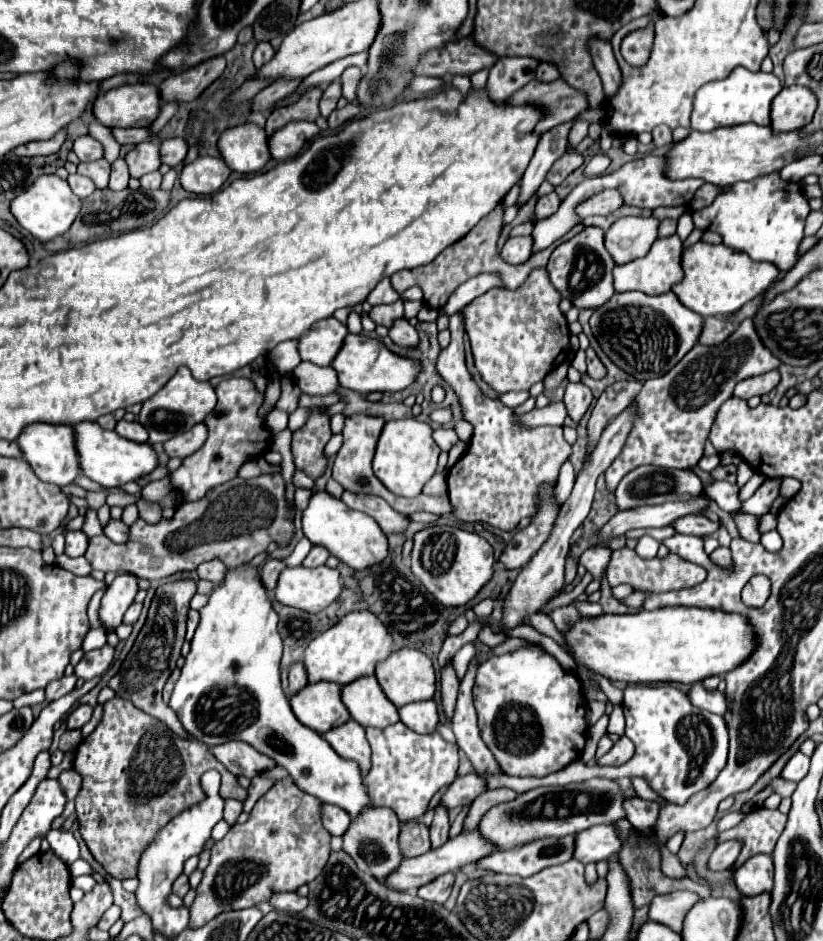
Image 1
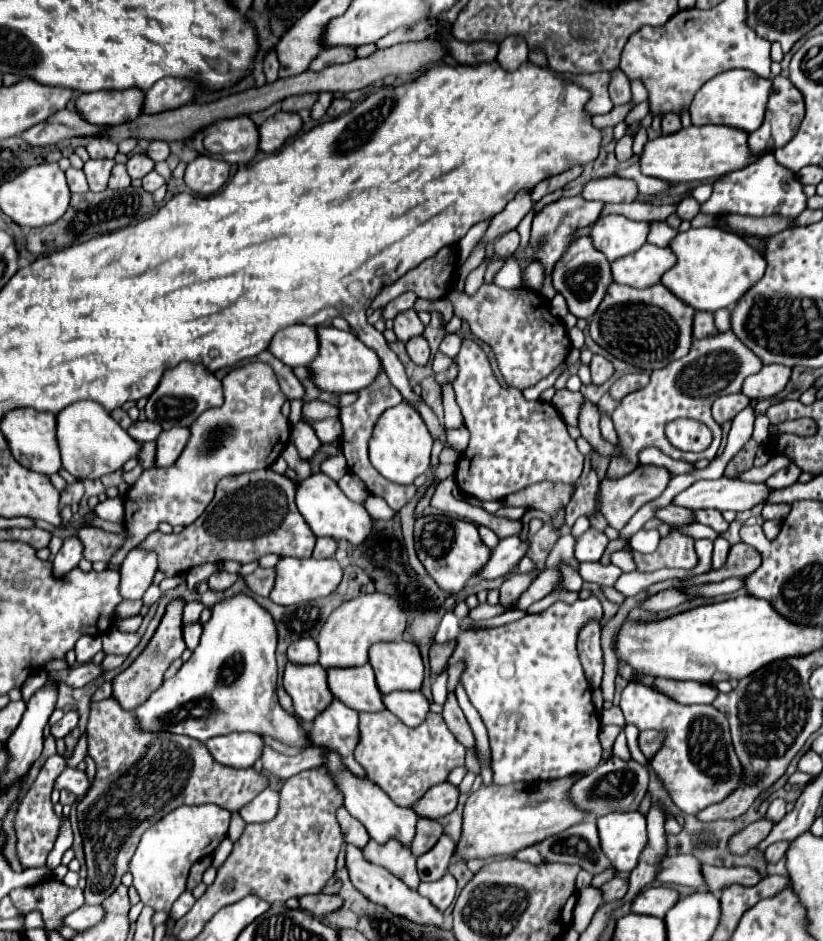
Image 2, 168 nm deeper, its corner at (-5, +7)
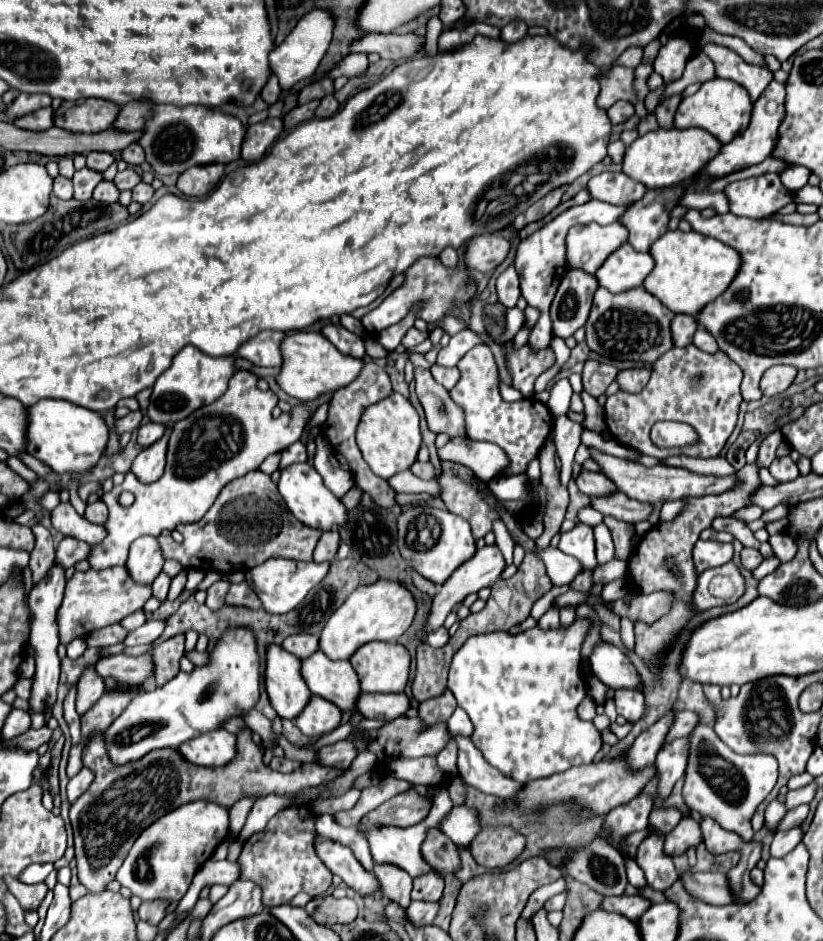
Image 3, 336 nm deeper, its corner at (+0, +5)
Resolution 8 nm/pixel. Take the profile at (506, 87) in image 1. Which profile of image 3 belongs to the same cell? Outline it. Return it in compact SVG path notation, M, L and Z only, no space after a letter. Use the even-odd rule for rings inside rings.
M514 21L514 23L508 23L504 29L502 29L502 35L500 35L500 39L502 41L506 41L506 43L516 43L516 41L520 41L520 39L524 39L526 37L526 25L522 25L520 21Z

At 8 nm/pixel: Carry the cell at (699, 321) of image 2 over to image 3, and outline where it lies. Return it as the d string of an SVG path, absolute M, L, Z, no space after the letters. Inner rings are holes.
M676 315L672 323L672 335L674 335L674 345L676 347L686 347L692 343L692 337L698 329L698 319L692 315Z

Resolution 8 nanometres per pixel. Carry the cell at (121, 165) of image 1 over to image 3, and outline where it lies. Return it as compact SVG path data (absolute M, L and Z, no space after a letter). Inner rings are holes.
M100 181L98 187L94 189L94 199L102 201L102 203L114 203L114 201L118 201L118 195L120 195L120 191L112 181Z

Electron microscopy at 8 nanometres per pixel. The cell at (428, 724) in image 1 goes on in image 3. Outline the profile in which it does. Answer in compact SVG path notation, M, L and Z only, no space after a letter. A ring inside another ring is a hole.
M382 693L382 695L366 695L358 699L358 711L366 715L366 719L392 721L404 717L410 709L410 699L404 693Z

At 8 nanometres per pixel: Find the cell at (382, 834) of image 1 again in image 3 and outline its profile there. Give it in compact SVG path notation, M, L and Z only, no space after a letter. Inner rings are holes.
M374 863L374 875L380 881L380 889L384 899L396 901L402 907L410 905L410 891L412 891L412 877L390 863Z

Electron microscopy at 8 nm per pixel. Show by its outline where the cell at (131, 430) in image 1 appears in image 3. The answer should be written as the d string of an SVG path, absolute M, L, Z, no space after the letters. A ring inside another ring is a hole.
M144 423L144 425L138 427L138 443L142 447L148 447L154 441L158 441L162 437L162 433L164 433L162 425L158 425L158 423Z

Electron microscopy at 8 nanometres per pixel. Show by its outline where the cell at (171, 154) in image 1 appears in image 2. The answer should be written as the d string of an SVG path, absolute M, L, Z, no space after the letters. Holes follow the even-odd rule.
M151 141L147 147L147 157L151 157L153 161L165 161L169 155L169 145L165 141Z

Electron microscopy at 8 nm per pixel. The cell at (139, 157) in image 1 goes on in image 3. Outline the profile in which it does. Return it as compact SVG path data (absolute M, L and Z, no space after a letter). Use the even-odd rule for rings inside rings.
M128 167L128 169L120 171L120 173L114 177L114 183L118 185L120 191L124 191L124 189L132 189L134 185L138 185L140 179L142 179L142 177L140 177L132 167Z

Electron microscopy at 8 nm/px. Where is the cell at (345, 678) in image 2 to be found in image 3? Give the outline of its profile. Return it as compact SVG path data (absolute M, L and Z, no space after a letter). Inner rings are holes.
M316 651L310 659L302 661L302 677L306 679L306 683L314 695L332 701L342 711L356 709L362 689L360 689L360 679L358 679L354 667L350 665L350 661L332 661L332 659L326 659L326 655L322 655L322 651Z

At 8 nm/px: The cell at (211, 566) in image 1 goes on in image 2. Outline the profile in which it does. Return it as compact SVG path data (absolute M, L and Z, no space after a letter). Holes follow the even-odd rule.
M217 571L215 575L209 577L209 589L213 589L213 591L225 591L225 589L229 589L235 581L237 581L237 575L235 575L235 573Z

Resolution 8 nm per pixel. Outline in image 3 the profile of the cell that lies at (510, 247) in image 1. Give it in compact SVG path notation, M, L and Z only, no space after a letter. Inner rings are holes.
M478 235L466 243L466 267L476 271L492 271L510 251L510 243L500 235Z

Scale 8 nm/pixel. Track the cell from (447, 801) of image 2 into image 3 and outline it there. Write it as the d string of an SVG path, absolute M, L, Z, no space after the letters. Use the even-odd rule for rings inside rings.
M410 789L406 793L400 793L392 797L390 801L382 803L378 809L370 811L364 819L360 829L364 831L368 825L398 825L398 827L410 827L428 817L432 809L432 799L420 795L418 791Z

